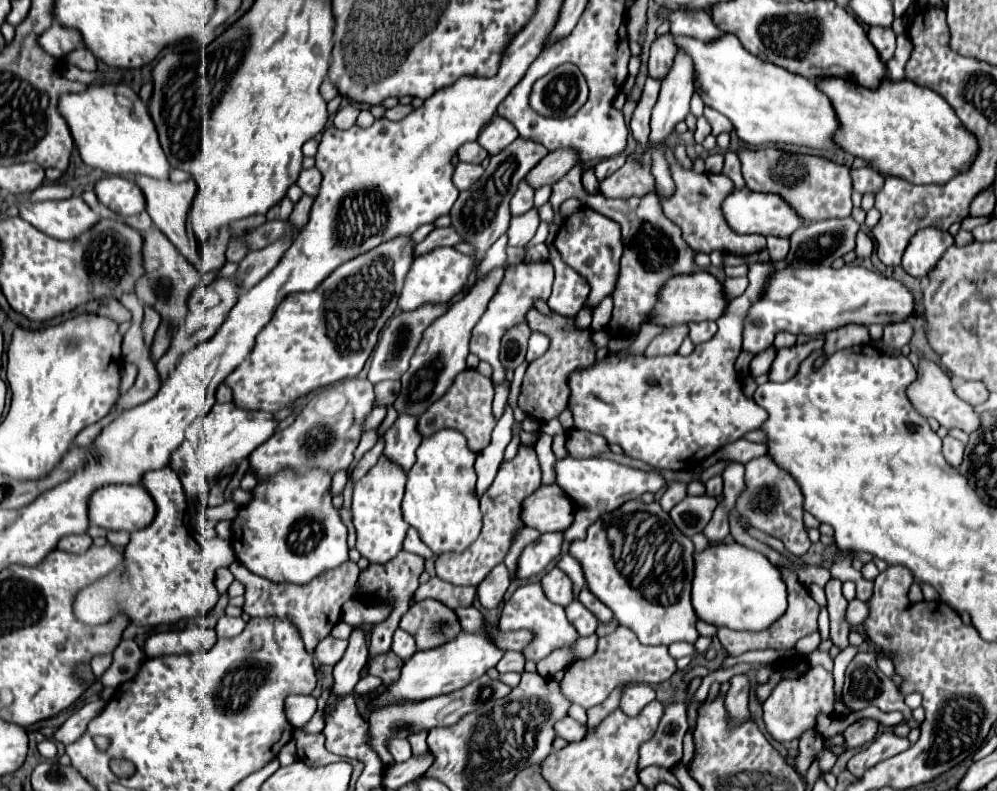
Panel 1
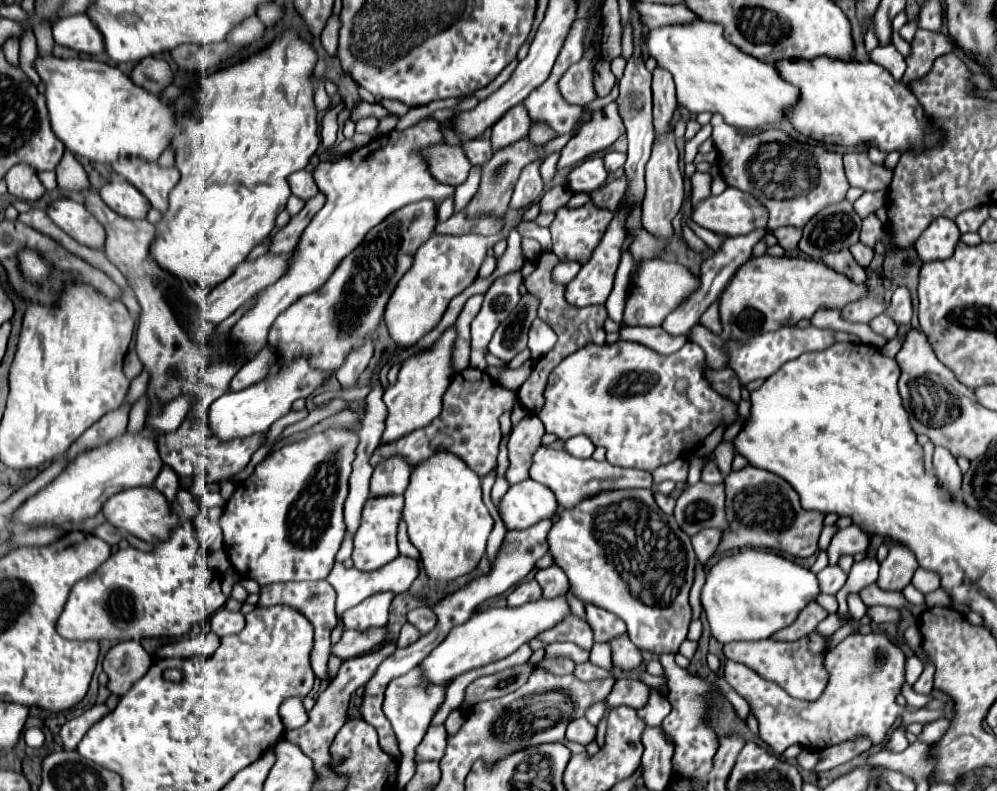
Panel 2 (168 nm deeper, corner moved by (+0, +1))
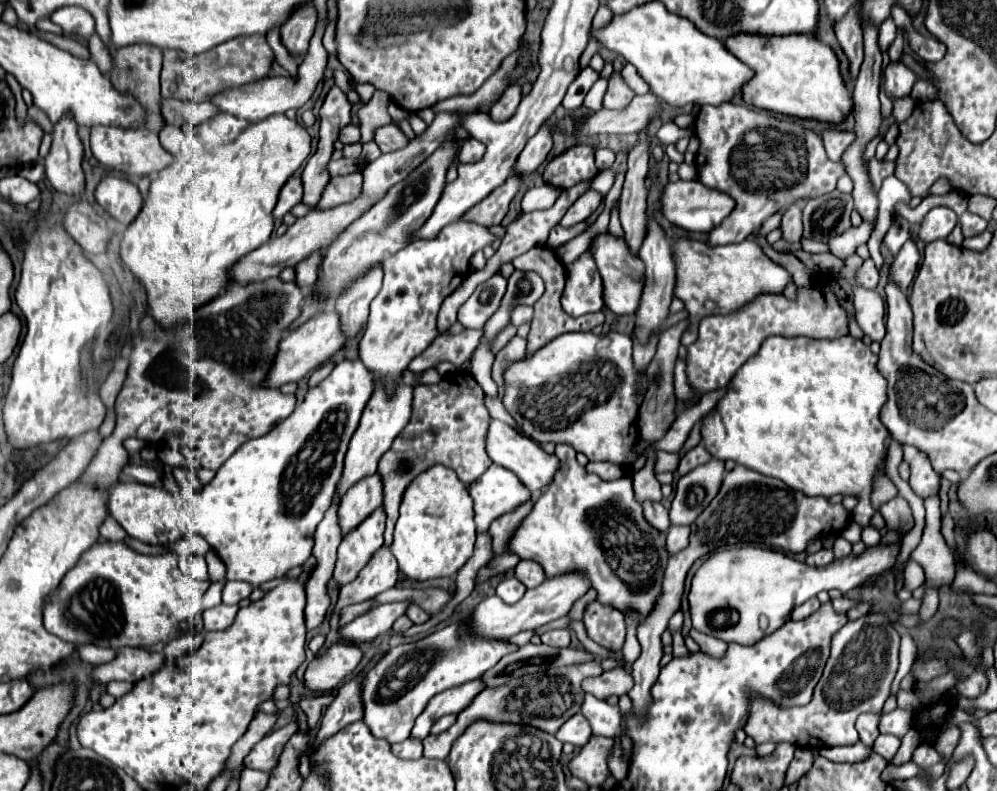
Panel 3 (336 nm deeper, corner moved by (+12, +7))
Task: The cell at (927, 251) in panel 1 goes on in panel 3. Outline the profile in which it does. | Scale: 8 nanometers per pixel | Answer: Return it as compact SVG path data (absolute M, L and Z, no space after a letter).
M938 206L938 208L932 208L926 216L924 216L924 222L920 226L920 232L918 232L918 238L922 242L934 242L934 240L940 240L940 238L946 238L954 226L958 222L958 216L954 214L954 210L950 208L944 208L944 206Z

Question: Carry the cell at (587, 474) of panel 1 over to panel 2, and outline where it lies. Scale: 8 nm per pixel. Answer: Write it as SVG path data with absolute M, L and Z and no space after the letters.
M544 446L538 448L538 452L534 454L530 478L548 486L556 494L558 504L566 510L584 502L584 498L592 498L592 494L600 494L604 490L650 488L652 486L652 474L648 474L644 470L620 468L620 466L612 466L610 462L596 462L592 458L582 460L582 458L568 454L566 450L550 450L550 448L544 448Z

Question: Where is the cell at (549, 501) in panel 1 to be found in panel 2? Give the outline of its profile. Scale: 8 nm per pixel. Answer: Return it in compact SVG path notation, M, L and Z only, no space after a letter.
M524 480L508 488L500 504L500 514L506 530L524 530L544 518L554 518L558 514L558 502L548 486Z

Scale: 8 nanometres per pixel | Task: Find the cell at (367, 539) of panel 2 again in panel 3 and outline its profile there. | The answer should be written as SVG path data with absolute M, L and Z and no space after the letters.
M378 508L364 520L364 524L360 524L360 528L356 528L342 540L342 544L338 546L338 560L334 568L334 580L340 586L352 582L380 548L380 544L384 544L384 522L384 508Z

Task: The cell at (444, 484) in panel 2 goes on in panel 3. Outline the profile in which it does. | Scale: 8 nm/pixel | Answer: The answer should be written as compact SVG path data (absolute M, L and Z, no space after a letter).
M432 466L422 472L404 492L400 518L390 546L400 572L410 580L430 580L456 576L474 552L476 524L468 486L462 484L450 468Z

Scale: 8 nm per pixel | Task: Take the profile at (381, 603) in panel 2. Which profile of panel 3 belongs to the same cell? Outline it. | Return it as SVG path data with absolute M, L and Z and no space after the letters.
M382 546L380 552L376 552L376 556L372 556L372 560L362 568L358 578L340 588L338 604L336 604L332 620L330 620L332 630L338 628L338 610L340 608L374 598L376 594L380 594L388 588L394 588L396 580L398 580L398 562L392 556L390 548Z

